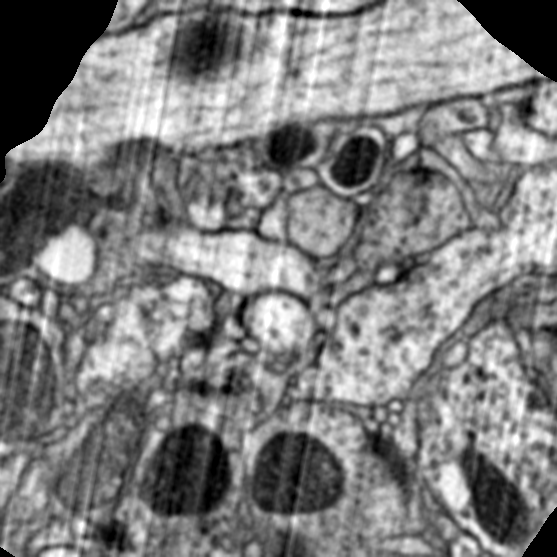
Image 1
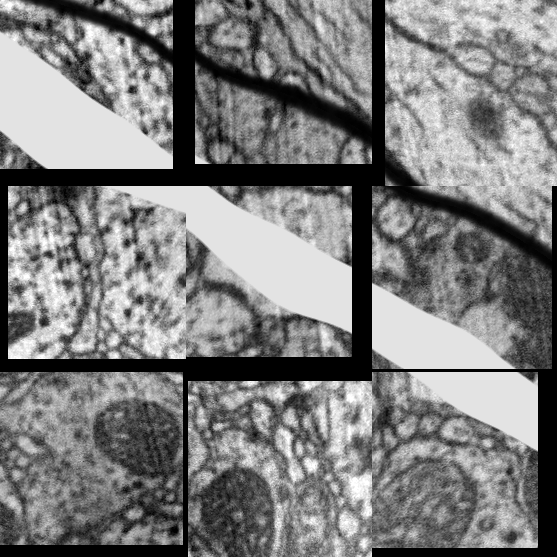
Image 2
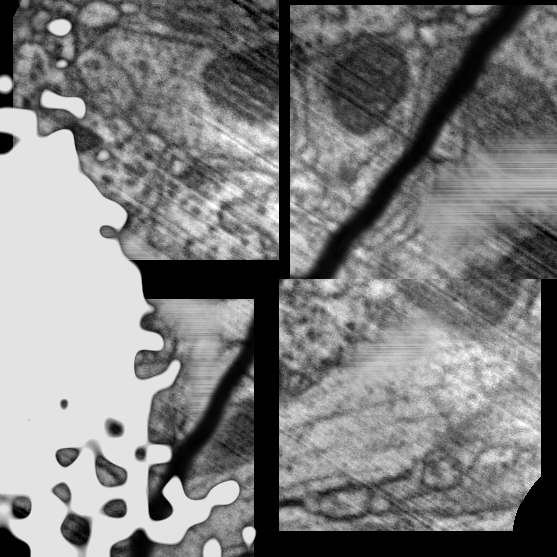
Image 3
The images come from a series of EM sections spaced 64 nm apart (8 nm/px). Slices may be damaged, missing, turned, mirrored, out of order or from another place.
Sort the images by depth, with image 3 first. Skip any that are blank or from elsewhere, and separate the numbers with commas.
3, 2, 1

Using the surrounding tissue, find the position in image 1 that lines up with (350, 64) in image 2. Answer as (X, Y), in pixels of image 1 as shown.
(336, 83)

